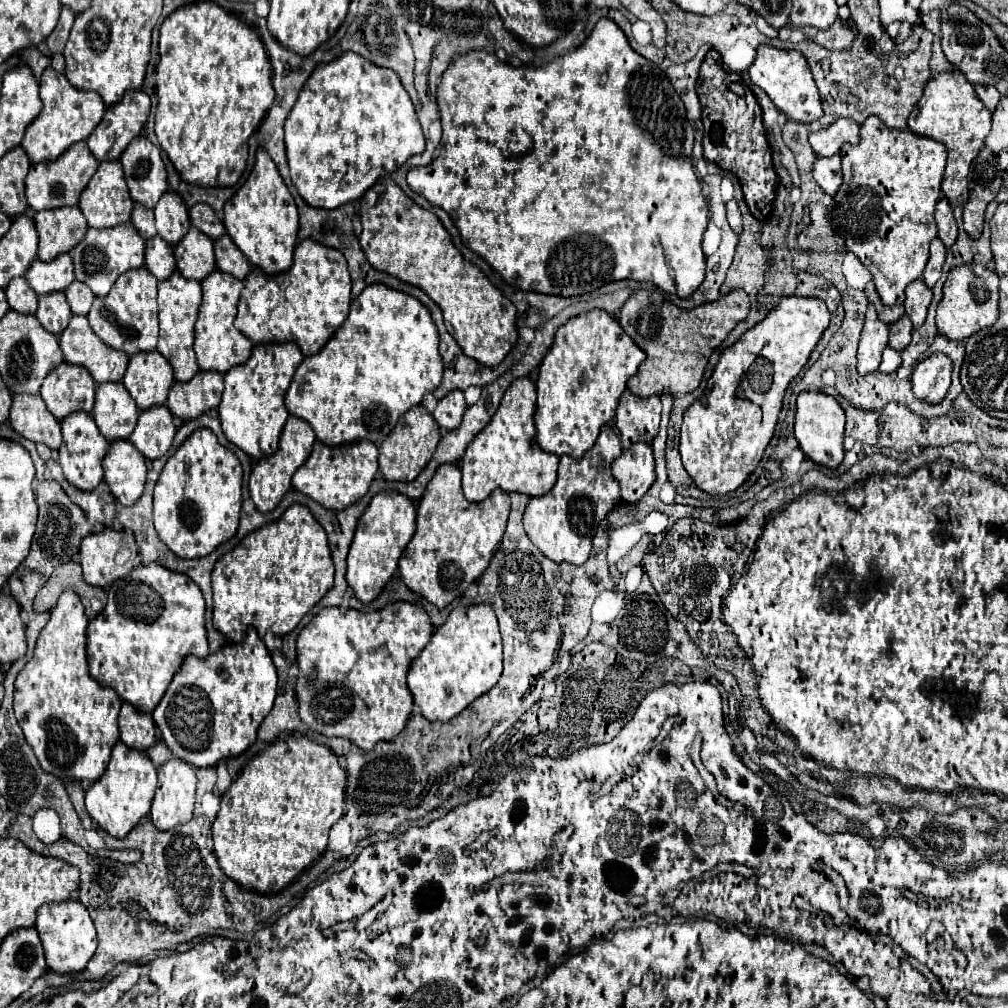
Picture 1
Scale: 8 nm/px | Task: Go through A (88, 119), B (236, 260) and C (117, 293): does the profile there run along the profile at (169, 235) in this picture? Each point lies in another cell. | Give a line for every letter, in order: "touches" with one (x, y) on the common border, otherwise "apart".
A: apart
B: apart
C: apart

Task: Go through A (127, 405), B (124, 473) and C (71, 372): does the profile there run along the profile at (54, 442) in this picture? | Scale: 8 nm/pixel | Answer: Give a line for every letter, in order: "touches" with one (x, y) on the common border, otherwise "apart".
A: apart
B: apart
C: touches (48, 409)

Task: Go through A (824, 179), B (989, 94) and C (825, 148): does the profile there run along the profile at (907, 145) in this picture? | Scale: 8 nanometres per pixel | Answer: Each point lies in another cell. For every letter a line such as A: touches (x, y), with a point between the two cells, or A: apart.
A: touches (842, 174)
B: apart
C: touches (852, 144)

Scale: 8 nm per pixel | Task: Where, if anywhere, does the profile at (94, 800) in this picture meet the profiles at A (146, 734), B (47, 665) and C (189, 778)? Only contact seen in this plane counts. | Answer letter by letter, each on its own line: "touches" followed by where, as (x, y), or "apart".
A: touches (130, 747)
B: touches (107, 763)
C: touches (154, 793)

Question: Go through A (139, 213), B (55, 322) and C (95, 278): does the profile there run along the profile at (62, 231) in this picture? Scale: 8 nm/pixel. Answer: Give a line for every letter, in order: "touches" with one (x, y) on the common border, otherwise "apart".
A: apart
B: apart
C: touches (81, 240)

